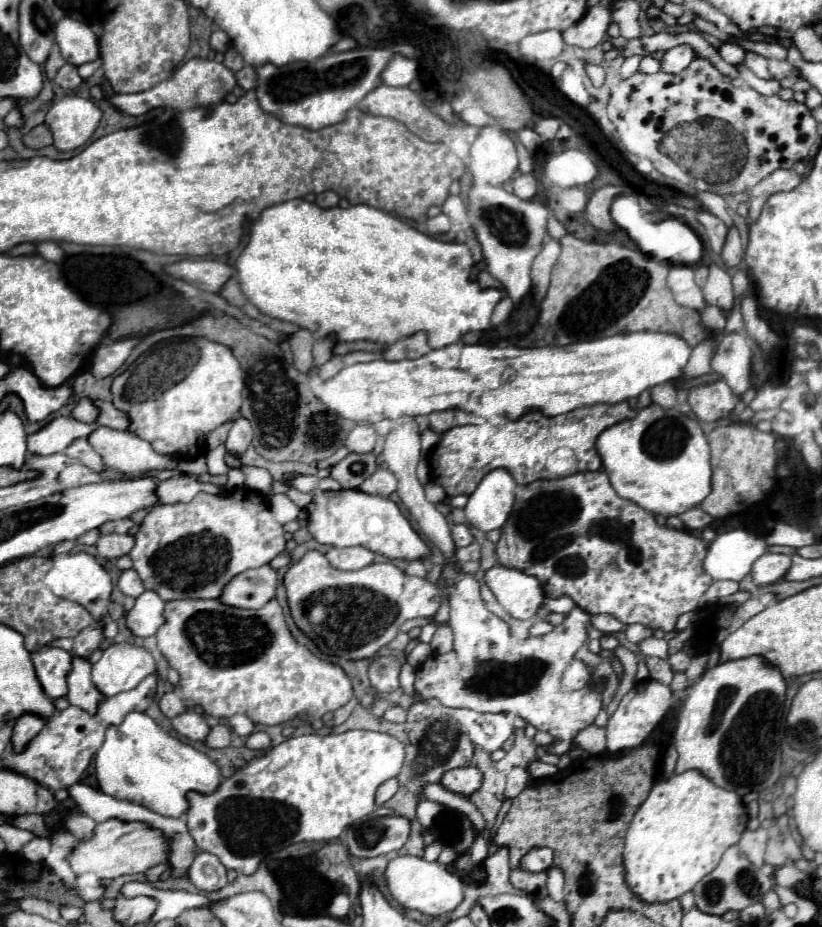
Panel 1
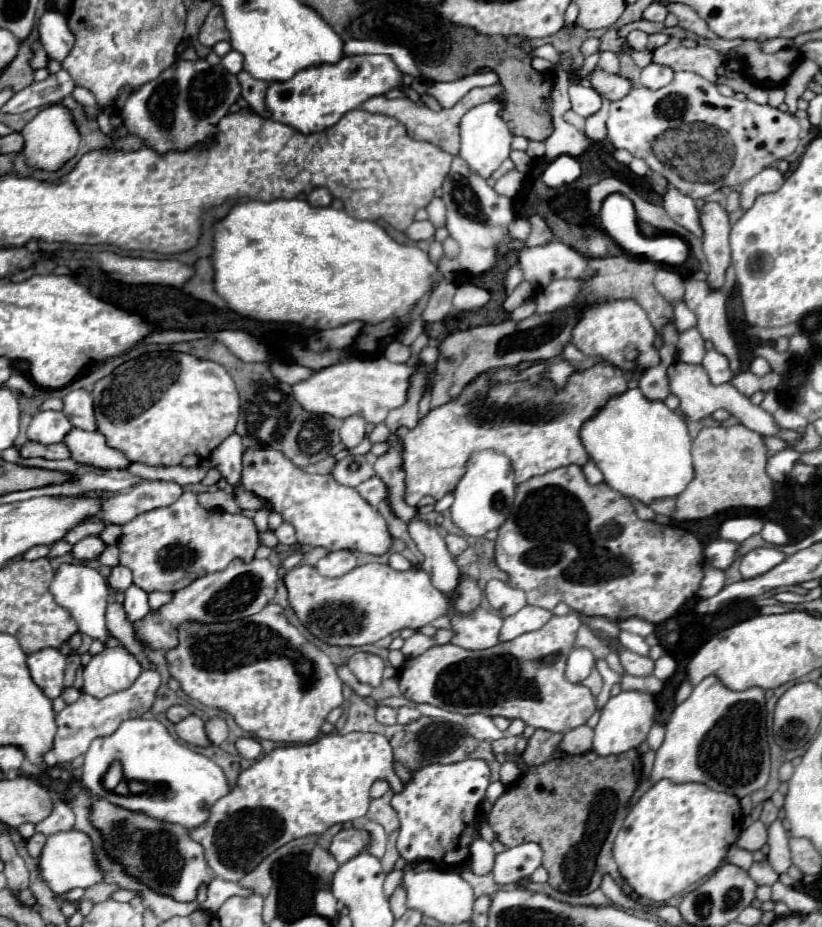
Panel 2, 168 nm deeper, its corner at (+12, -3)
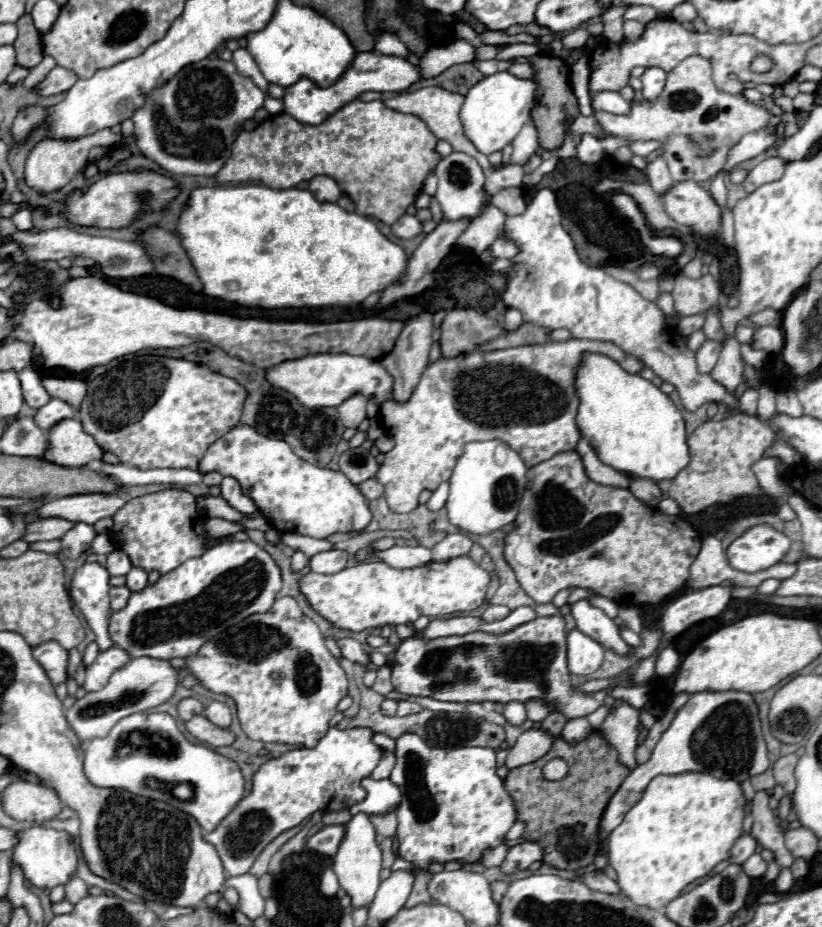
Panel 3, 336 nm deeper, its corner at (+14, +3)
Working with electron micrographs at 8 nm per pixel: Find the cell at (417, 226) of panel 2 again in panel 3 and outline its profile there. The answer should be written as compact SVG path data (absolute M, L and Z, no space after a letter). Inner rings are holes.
M404 214L396 224L392 224L392 234L398 238L404 238L404 240L414 238L420 232L422 232L422 222L410 214Z

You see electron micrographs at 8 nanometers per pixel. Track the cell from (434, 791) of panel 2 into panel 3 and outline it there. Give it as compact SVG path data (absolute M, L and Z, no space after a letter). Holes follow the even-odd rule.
M406 734L406 736L400 736L396 740L396 766L392 770L392 782L400 788L402 792L402 802L396 806L396 816L398 816L398 832L396 832L396 838L398 838L398 856L416 864L416 868L424 868L428 866L430 862L440 862L440 864L446 864L450 860L456 860L460 864L468 864L468 862L478 862L480 856L482 856L482 850L488 848L488 846L498 846L504 842L504 834L510 830L510 826L516 822L516 808L514 808L514 802L512 798L508 796L506 788L504 788L504 780L498 778L496 774L496 754L494 750L490 748L468 748L468 746L462 746L462 748L432 748L428 746L420 736L414 736L414 734Z

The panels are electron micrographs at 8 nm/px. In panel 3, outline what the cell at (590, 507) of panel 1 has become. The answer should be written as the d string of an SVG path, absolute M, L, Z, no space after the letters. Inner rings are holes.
M574 450L560 452L536 464L528 470L526 478L528 484L520 500L514 530L504 538L504 558L512 566L522 590L536 604L550 604L554 594L566 588L586 588L598 596L620 602L620 606L662 604L682 592L702 544L698 532L686 520L646 506L634 498L630 490L586 482L590 478L584 472L582 458Z

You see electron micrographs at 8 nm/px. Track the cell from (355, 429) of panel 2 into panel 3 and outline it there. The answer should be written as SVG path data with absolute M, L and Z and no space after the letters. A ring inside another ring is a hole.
M354 396L338 406L340 420L346 428L358 428L358 424L366 418L366 398Z

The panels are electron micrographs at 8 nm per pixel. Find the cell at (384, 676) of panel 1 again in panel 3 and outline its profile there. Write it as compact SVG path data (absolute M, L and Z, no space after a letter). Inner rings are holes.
M344 638L344 640L338 640L338 646L342 650L342 656L348 658L350 662L356 662L360 666L368 666L370 664L370 656L364 652L362 644L356 642L354 638Z

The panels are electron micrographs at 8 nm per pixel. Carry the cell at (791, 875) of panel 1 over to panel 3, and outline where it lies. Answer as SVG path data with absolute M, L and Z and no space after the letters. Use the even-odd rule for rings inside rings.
M756 852L752 854L744 864L742 864L744 872L750 876L750 878L762 878L764 872L766 872L766 862L762 860L762 856Z

